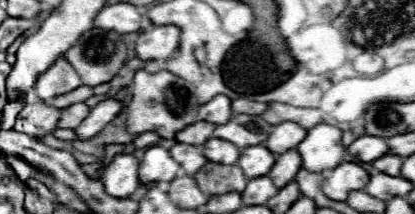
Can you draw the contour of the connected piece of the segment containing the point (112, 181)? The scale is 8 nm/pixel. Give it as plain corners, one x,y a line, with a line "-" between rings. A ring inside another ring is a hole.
117,153
111,163
103,169
103,185
105,191
113,197
129,197
137,185
139,161
129,153

